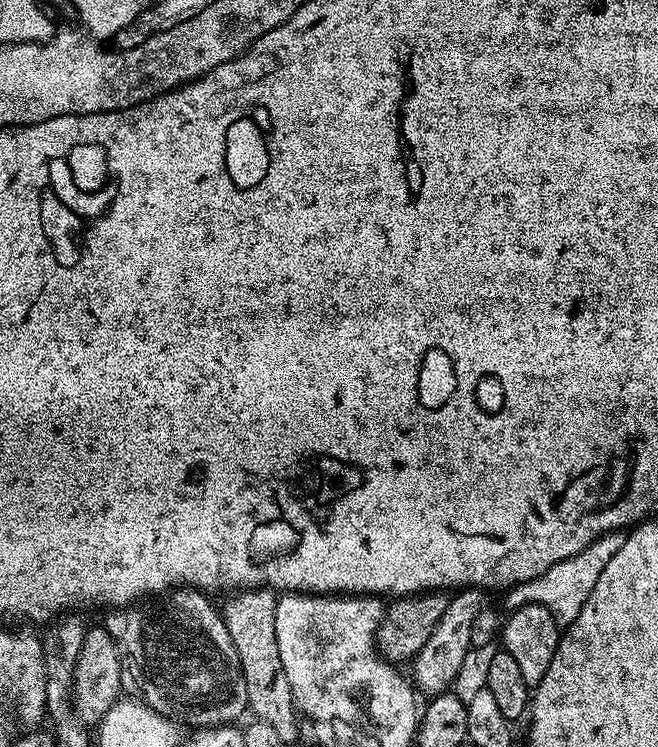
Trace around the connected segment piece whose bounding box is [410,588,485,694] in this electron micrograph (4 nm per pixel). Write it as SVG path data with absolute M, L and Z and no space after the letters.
M466 588L457 591L449 599L446 614L442 614L438 626L434 626L434 634L430 634L426 646L422 646L422 650L418 650L418 654L410 664L413 676L411 679L421 693L424 691L428 692L427 694L439 694L447 692L453 687L455 676L462 667L462 660L466 657L469 648L473 646L472 627L474 622L477 616L485 611L484 596L485 593L479 588Z

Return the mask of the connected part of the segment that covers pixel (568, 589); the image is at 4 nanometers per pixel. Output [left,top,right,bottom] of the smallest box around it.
[503,531,624,630]

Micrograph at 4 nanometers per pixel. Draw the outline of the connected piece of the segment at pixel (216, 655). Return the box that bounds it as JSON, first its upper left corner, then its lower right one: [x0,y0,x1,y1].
[102,587,249,730]

